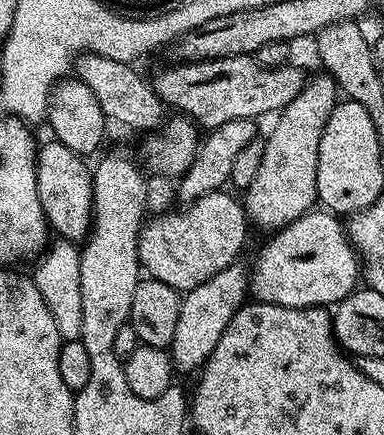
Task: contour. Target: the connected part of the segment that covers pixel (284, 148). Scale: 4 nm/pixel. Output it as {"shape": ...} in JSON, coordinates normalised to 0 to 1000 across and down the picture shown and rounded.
{"shape":[[[831,170],[794,191],[768,221],[716,269],[719,287],[688,322],[682,382],[661,400],[661,418],[630,451],[635,494],[677,524],[727,529],[763,515],[826,467],[823,411],[828,409],[828,326],[839,299],[880,237],[880,205],[865,172]]]}

